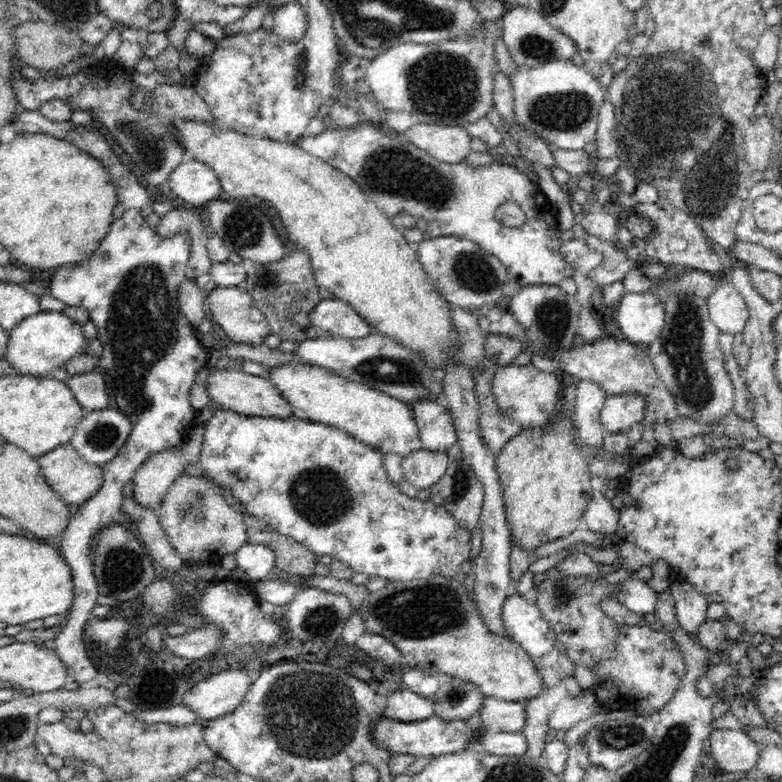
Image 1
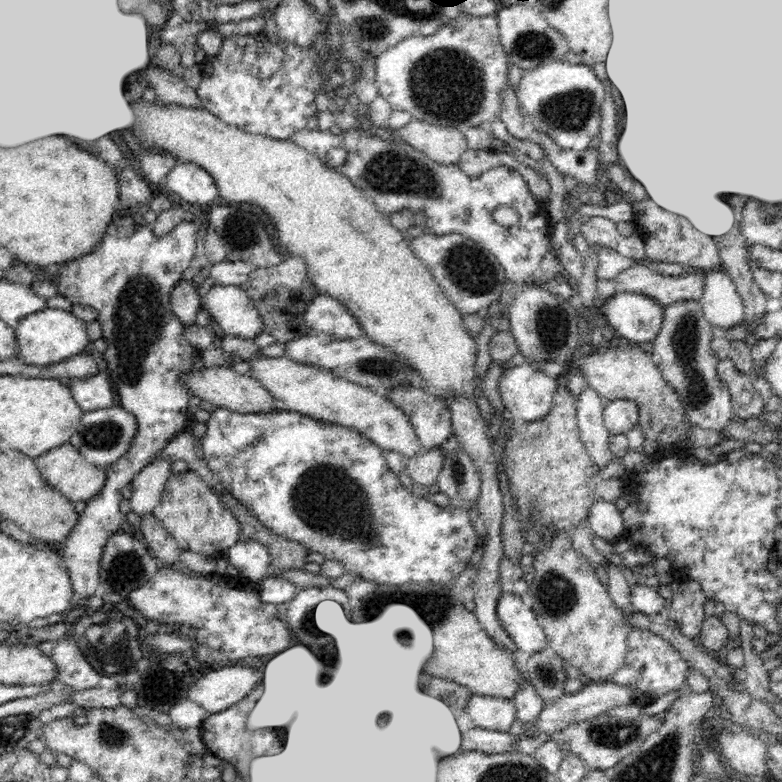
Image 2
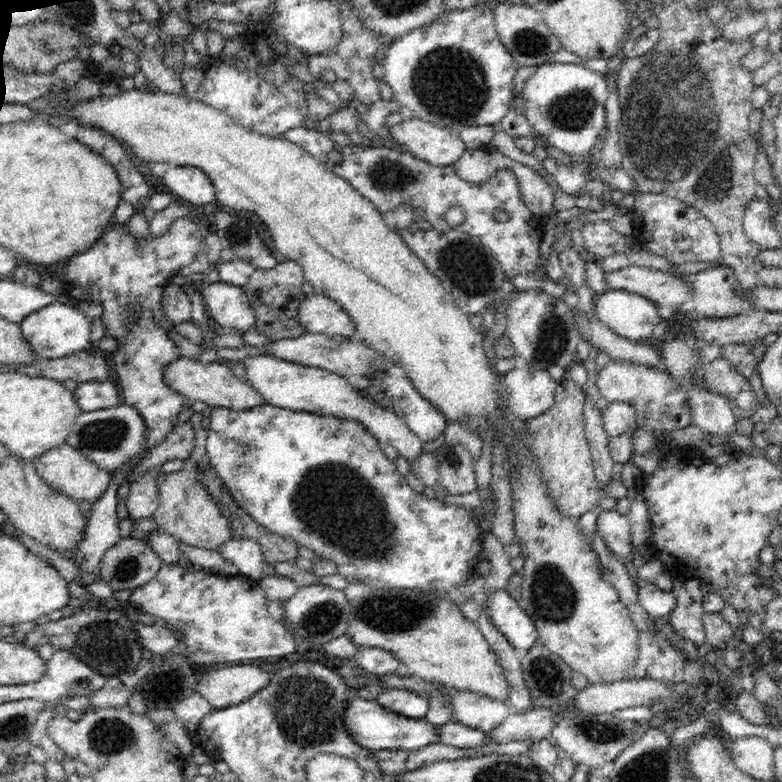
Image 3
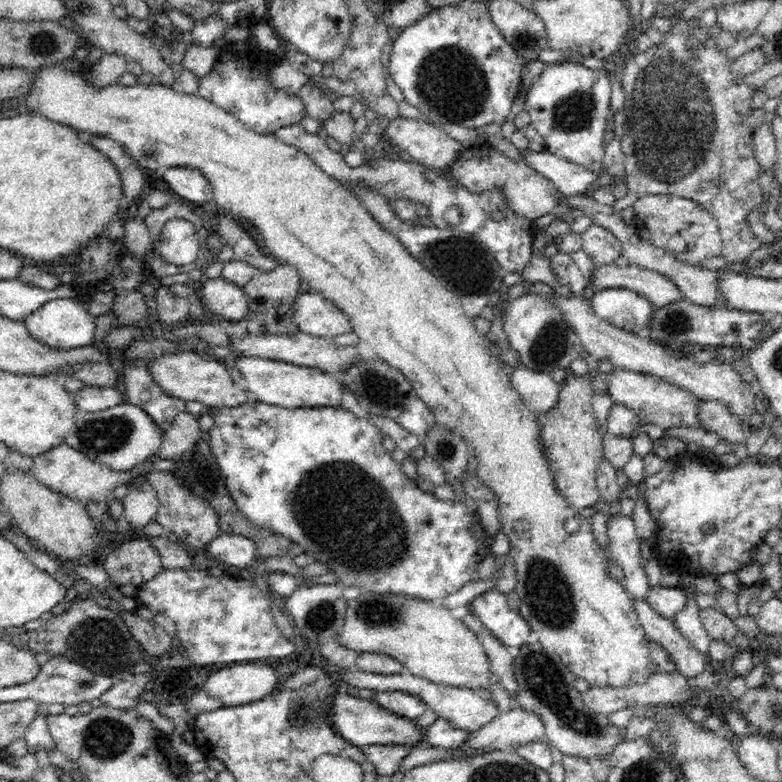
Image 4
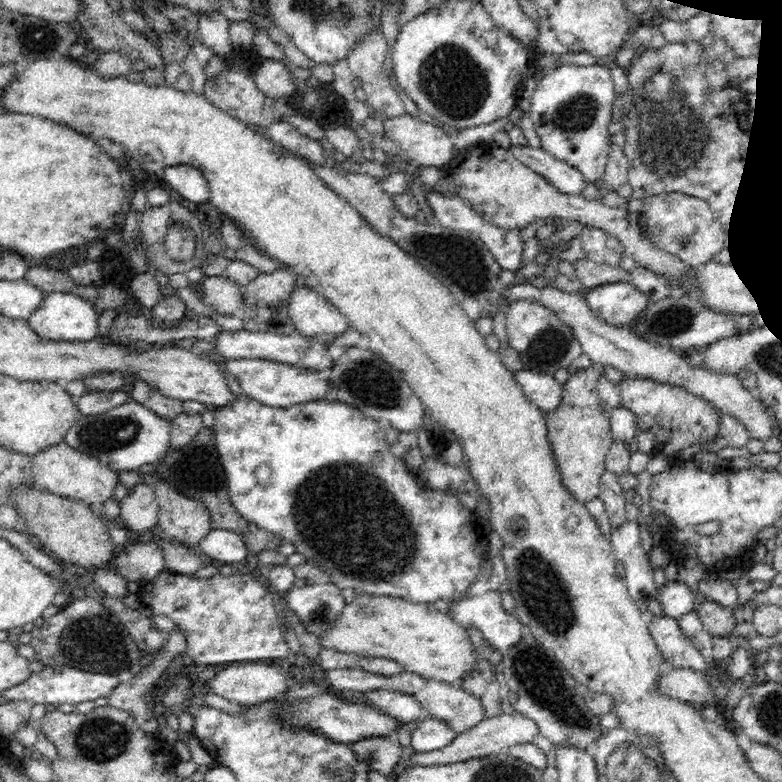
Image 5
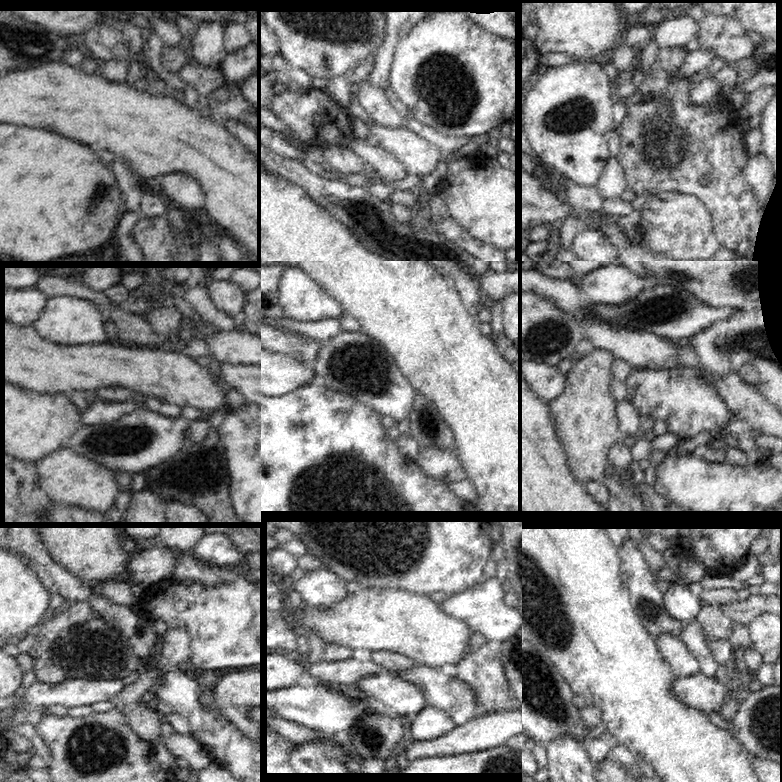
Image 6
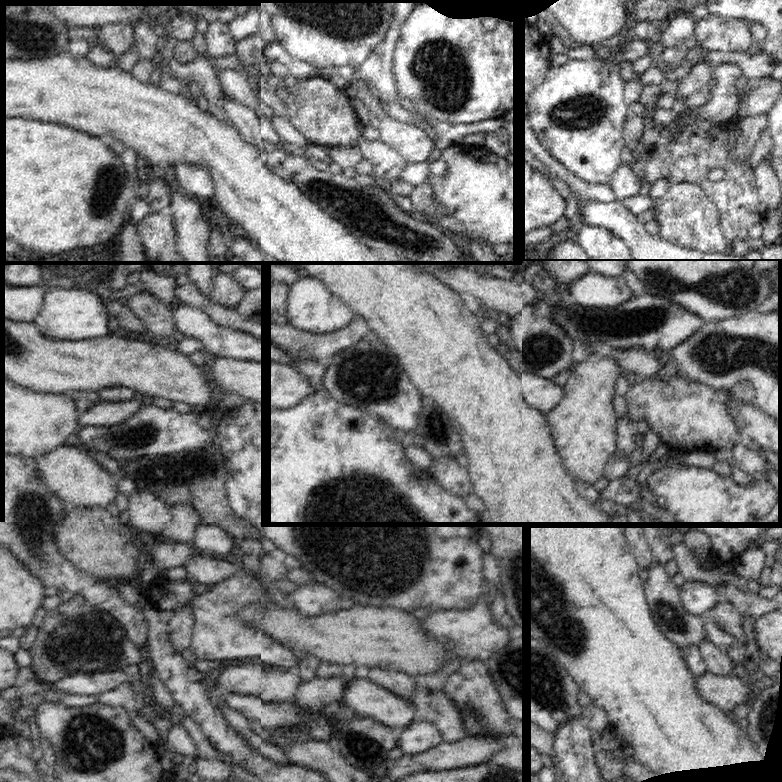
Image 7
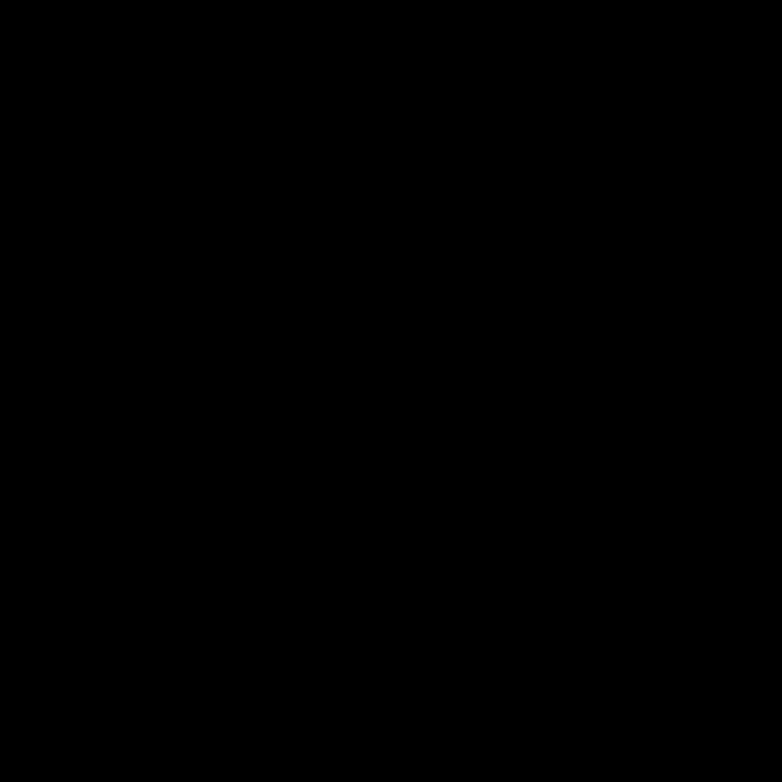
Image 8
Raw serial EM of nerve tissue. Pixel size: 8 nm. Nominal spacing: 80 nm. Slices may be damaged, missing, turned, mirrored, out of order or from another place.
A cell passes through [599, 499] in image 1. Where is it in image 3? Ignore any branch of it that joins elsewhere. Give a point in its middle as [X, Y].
[615, 529]

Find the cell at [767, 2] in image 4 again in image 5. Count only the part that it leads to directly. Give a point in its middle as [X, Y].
[736, 24]

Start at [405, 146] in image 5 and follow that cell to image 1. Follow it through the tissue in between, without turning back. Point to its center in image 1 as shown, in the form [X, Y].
[449, 144]

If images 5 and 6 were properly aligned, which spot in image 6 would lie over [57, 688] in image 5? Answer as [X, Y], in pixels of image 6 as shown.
[56, 694]

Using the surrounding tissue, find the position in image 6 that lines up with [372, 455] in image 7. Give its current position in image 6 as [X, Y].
[358, 441]

